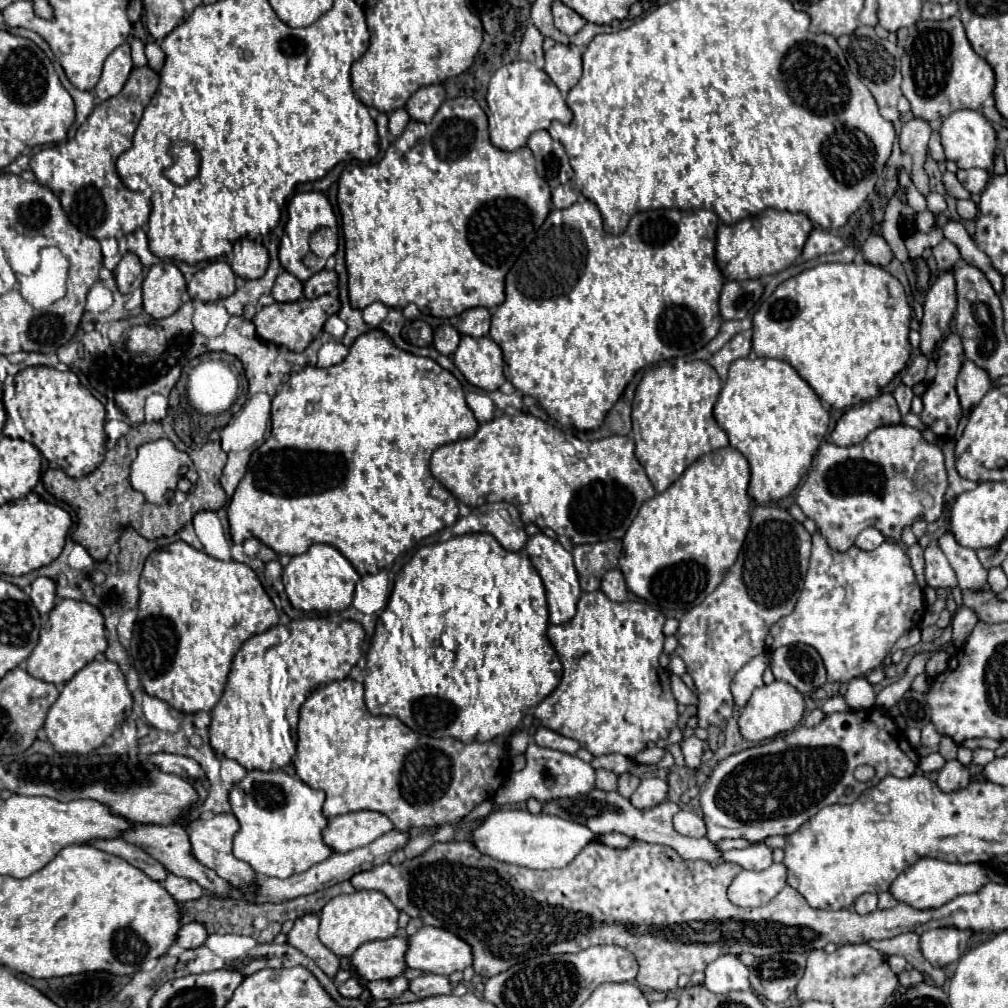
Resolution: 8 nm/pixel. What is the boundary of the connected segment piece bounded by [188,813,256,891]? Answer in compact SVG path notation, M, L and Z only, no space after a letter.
M218 813L212 819L194 819L188 825L188 835L190 835L190 845L192 845L192 855L196 861L206 865L208 869L216 871L222 879L228 879L228 883L236 883L240 891L248 891L248 883L256 877L252 867L248 863L236 859L232 855L232 835L236 835L236 817L230 813Z

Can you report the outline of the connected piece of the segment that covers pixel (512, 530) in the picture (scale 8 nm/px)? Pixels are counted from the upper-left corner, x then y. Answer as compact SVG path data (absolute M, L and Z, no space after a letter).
M505 502L484 503L477 514L460 517L452 527L453 535L479 532L494 535L508 551L522 551L528 539L518 509Z

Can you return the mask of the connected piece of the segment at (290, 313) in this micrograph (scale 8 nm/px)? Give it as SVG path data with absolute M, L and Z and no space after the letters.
M322 295L320 299L312 299L312 301L300 299L294 303L272 303L268 307L262 307L252 319L252 323L256 325L256 335L260 339L276 345L284 345L290 351L304 351L312 343L312 339L322 331L326 319L338 313L338 309L340 309L340 301L330 295Z

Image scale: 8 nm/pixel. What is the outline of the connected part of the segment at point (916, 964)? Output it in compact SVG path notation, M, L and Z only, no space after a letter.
M904 933L894 939L884 939L880 943L870 943L878 951L888 951L888 955L900 955L904 957L914 969L926 973L936 985L942 985L946 981L942 969L934 969L920 953L920 937L916 933Z

